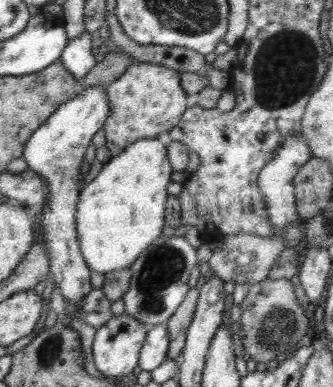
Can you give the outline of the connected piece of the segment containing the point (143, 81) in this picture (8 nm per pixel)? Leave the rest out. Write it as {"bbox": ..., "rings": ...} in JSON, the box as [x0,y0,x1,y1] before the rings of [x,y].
{"bbox":[103,62,189,158],"rings":[[[135,62],[119,79],[109,84],[105,91],[112,107],[103,127],[106,135],[105,147],[109,149],[111,158],[117,157],[128,145],[141,139],[165,138],[188,109],[189,94],[181,86],[180,71],[161,64]]]}

